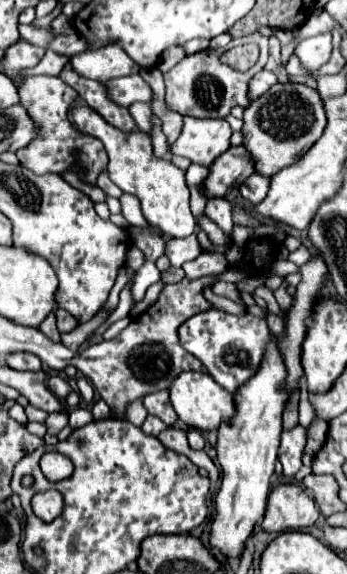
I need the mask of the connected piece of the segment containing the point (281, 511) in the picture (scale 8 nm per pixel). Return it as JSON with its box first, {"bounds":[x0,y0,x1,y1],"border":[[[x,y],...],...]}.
{"bounds":[260,484,320,532],"border":[[[280,484],[268,496],[266,514],[260,526],[266,532],[304,530],[312,526],[318,516],[320,510],[302,486]]]}

